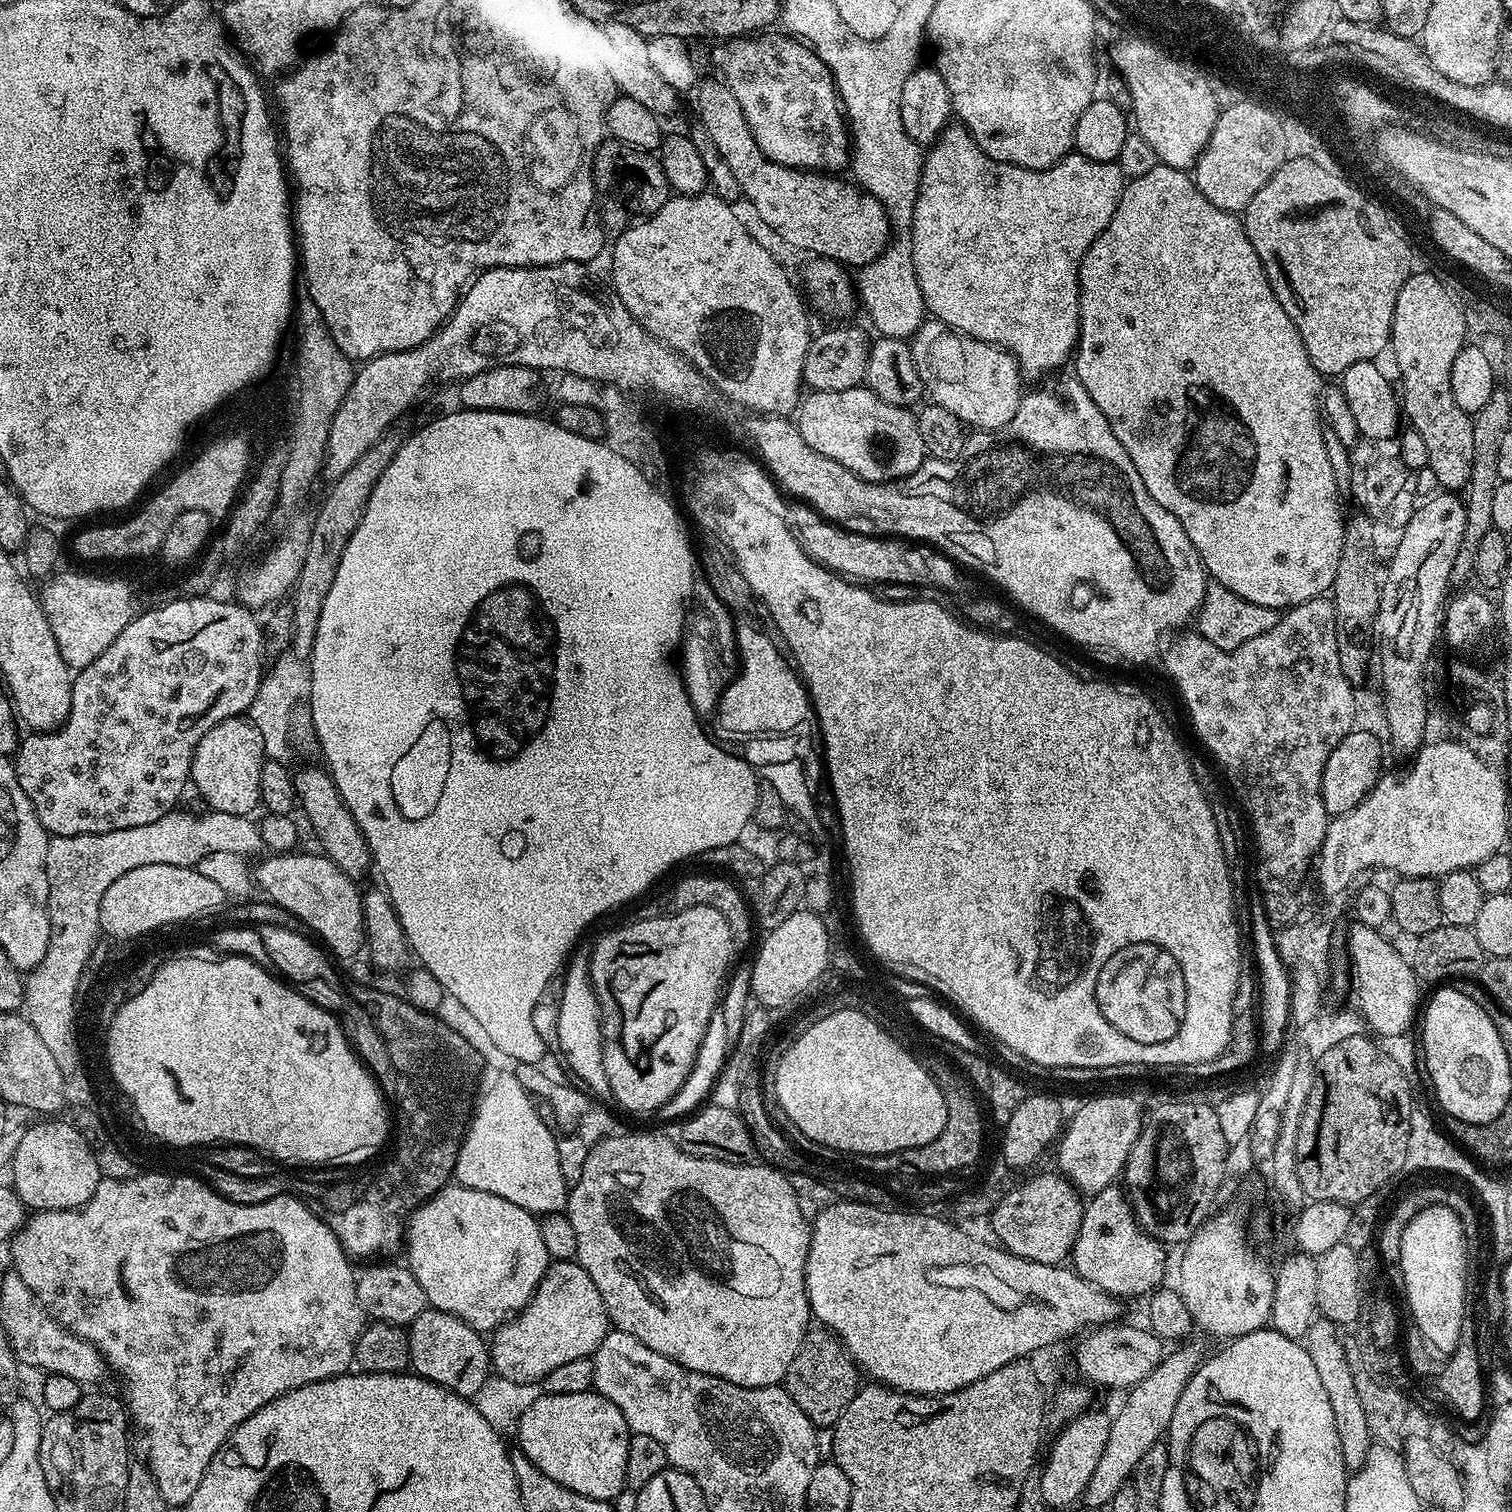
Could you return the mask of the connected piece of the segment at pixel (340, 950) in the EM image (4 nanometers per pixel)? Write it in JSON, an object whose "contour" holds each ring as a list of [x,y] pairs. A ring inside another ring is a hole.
{"contour":[[[324,854],[317,855],[318,856],[292,856],[289,860],[274,861],[268,869],[265,867],[262,872],[265,882],[263,895],[267,897],[267,899],[273,900],[278,906],[290,910],[290,914],[294,914],[297,921],[299,921],[309,933],[317,932],[317,934],[312,934],[318,937],[319,943],[323,945],[333,957],[341,956],[341,961],[347,962],[359,957],[366,944],[363,902],[361,900],[362,892],[361,889],[356,889],[359,888],[358,881],[354,878],[350,878],[341,867],[336,866],[334,862],[329,860]]]}

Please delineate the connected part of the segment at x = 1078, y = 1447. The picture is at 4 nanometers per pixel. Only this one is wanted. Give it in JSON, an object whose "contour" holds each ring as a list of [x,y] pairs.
{"contour":[[[1092,1411],[1081,1412],[1061,1427],[1064,1429],[1057,1434],[1056,1441],[1044,1460],[1044,1469],[1039,1469],[1040,1499],[1045,1505],[1053,1504],[1056,1508],[1064,1508],[1075,1500],[1077,1503],[1084,1495],[1090,1474],[1094,1474],[1094,1466],[1098,1466],[1098,1458],[1102,1458],[1102,1450],[1106,1446],[1106,1437],[1110,1435],[1112,1425],[1109,1413]]]}

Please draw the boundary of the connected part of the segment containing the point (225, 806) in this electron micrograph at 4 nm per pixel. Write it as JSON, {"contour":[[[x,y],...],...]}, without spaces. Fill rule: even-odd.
{"contour":[[[248,711],[218,718],[218,722],[198,738],[190,756],[188,779],[191,787],[196,787],[195,799],[203,807],[222,814],[249,815],[251,808],[258,804],[258,773],[265,756],[261,730]]]}

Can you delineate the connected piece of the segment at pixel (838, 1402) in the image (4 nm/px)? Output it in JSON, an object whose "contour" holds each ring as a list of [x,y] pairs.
{"contour":[[[812,1330],[800,1343],[790,1366],[786,1370],[782,1387],[794,1398],[798,1410],[810,1418],[819,1428],[832,1428],[838,1422],[842,1410],[858,1391],[858,1369],[843,1344],[827,1330]]]}

